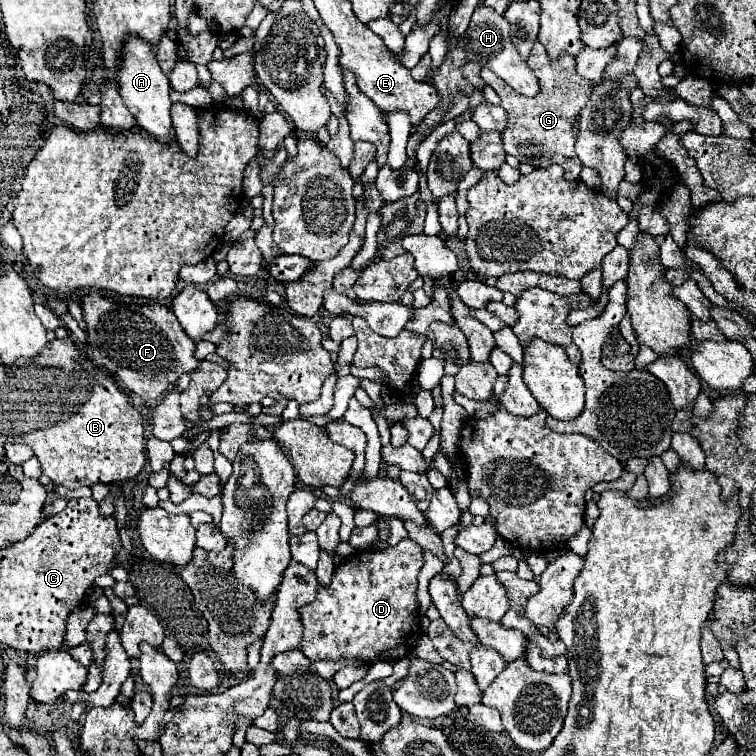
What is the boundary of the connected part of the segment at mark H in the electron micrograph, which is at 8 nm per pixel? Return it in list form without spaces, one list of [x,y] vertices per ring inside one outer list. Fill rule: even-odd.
[[[476,6],[476,10],[472,14],[472,20],[470,20],[470,26],[466,28],[466,32],[462,36],[462,46],[464,46],[470,62],[480,62],[482,66],[490,68],[496,76],[500,76],[518,94],[536,96],[540,92],[534,72],[528,70],[526,60],[522,60],[522,56],[516,52],[516,48],[514,48],[514,44],[510,40],[510,24],[508,24],[508,20],[504,16],[500,16],[500,14],[496,14],[492,8]]]

